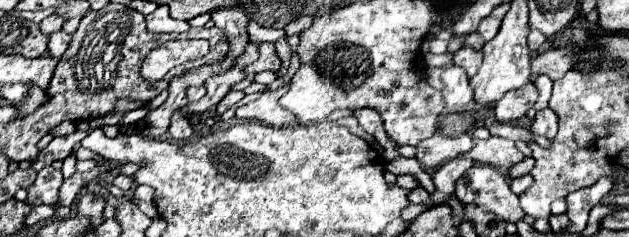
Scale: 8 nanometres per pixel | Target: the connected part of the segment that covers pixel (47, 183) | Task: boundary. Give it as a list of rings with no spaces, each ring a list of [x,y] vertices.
[[[47,166],[37,174],[37,180],[27,188],[27,204],[29,206],[39,206],[39,204],[59,204],[59,188],[63,184],[61,170],[56,170],[52,166]]]

